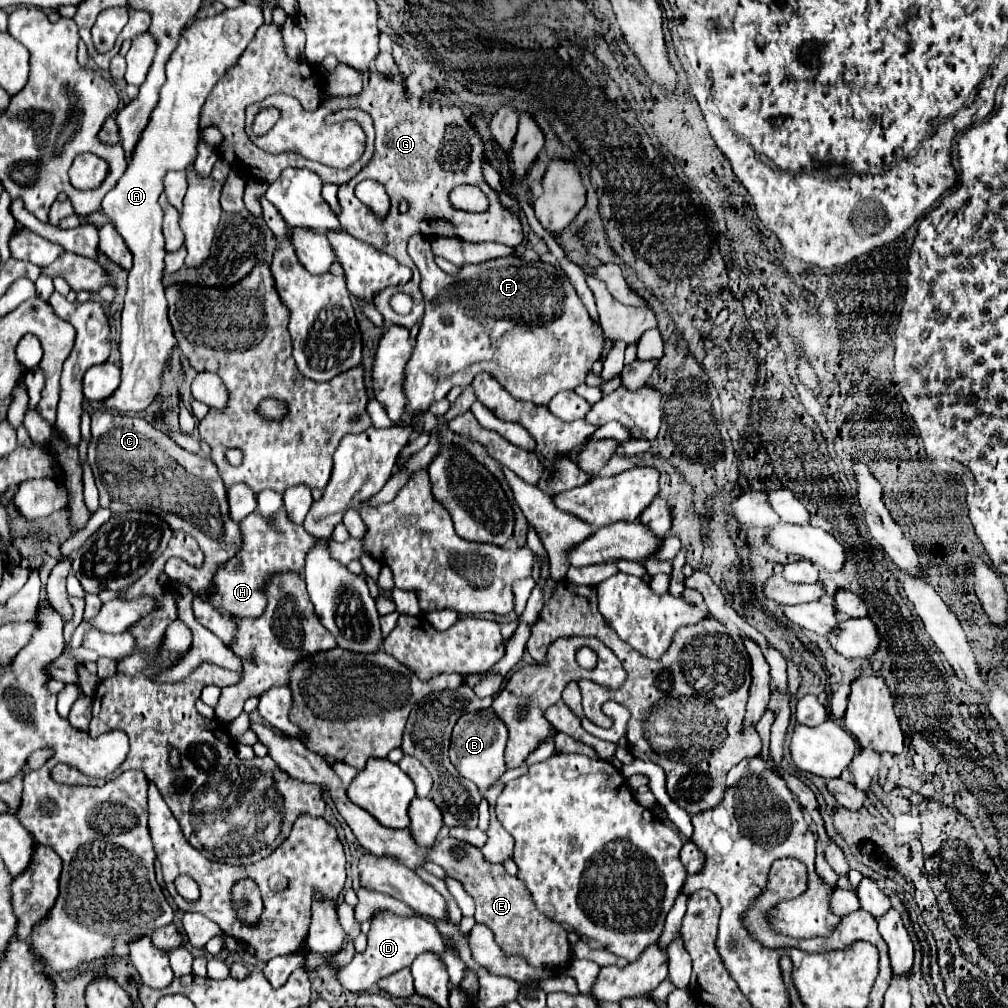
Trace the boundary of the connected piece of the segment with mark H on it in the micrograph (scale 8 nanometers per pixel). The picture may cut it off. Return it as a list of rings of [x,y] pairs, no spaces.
[[[279,509],[273,517],[273,525],[269,525],[269,519],[261,517],[259,511],[247,515],[241,523],[241,547],[239,551],[227,561],[227,565],[221,565],[217,573],[213,575],[213,589],[201,597],[209,601],[209,605],[221,613],[221,615],[233,615],[239,619],[257,619],[263,615],[263,609],[267,607],[267,595],[265,587],[267,581],[273,575],[279,573],[301,573],[305,569],[307,553],[313,545],[317,545],[315,537],[311,537],[301,525],[291,523],[291,519]]]

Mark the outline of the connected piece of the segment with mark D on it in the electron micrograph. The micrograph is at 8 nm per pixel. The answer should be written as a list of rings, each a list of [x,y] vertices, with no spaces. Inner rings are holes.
[[[383,911],[371,919],[371,931],[367,933],[365,953],[355,953],[353,961],[349,965],[345,965],[343,969],[339,969],[337,979],[341,981],[341,985],[345,989],[359,993],[359,991],[369,989],[381,977],[387,977],[403,967],[411,967],[415,957],[421,953],[427,953],[427,951],[437,953],[437,955],[445,953],[445,941],[439,935],[439,931],[435,929],[435,925],[427,923],[421,917],[403,919],[391,911]]]

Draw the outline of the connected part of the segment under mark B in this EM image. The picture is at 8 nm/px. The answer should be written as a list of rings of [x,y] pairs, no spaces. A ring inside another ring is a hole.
[[[481,709],[475,713],[465,713],[451,737],[449,757],[455,769],[469,781],[473,781],[481,791],[489,789],[503,773],[505,773],[505,761],[503,761],[503,749],[507,743],[507,729],[505,725],[495,717],[491,709]]]

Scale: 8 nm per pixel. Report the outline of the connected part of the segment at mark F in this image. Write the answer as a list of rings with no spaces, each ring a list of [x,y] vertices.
[[[419,241],[419,245],[409,245],[409,255],[421,273],[421,293],[425,301],[425,315],[421,319],[417,343],[411,359],[405,365],[405,411],[397,427],[411,425],[415,431],[423,431],[423,413],[431,403],[441,401],[455,385],[471,385],[473,377],[487,371],[493,379],[497,379],[505,391],[509,391],[515,399],[531,401],[535,405],[547,405],[559,391],[575,389],[585,383],[587,373],[593,363],[601,359],[605,339],[601,327],[591,321],[585,305],[577,297],[573,285],[565,277],[565,273],[537,259],[527,261],[515,255],[491,259],[481,265],[465,265],[461,267],[459,277],[451,277],[441,271],[433,261],[433,251],[429,241]]]

